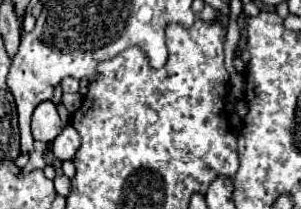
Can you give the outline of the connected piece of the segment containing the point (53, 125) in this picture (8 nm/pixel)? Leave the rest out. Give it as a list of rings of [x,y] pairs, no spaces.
[[[44,101],[36,107],[32,115],[32,135],[36,141],[42,143],[52,143],[64,129],[64,123],[54,107],[52,101]]]

